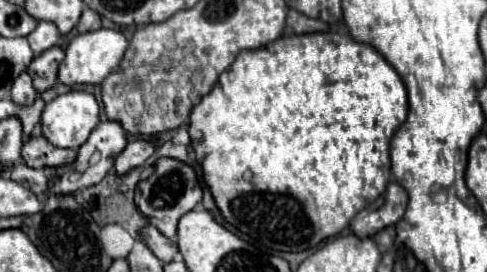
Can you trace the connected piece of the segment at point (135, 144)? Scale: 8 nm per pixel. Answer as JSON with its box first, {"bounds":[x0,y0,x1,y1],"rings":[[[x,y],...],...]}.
{"bounds":[115,140,155,176],"rings":[[[133,140],[125,146],[125,150],[115,160],[115,174],[125,176],[129,170],[143,166],[145,160],[155,152],[155,146],[145,140]]]}

